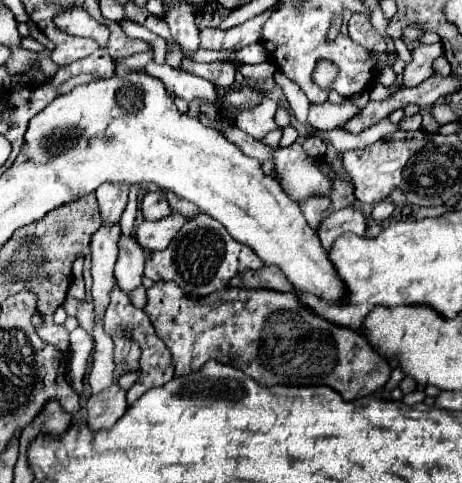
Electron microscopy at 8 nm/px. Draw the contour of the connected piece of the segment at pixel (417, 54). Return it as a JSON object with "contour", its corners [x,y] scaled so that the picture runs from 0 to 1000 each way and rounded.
{"contour":[[[955,87],[935,89],[935,93],[905,93],[900,101],[892,101],[892,126],[874,139],[870,172],[879,180],[896,180],[913,172],[918,164],[926,164],[939,151],[935,130],[952,114],[957,114]]]}

